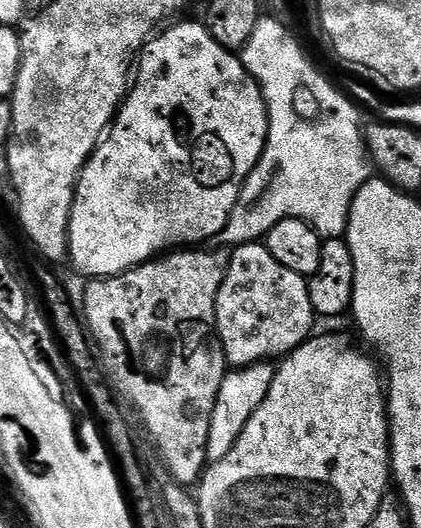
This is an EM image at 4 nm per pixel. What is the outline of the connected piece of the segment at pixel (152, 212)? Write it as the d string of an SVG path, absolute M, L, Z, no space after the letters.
M177 22L174 26L166 25L161 35L149 38L139 54L139 61L135 66L135 81L125 96L125 101L112 126L104 135L103 141L93 151L89 162L83 168L81 178L77 182L77 191L73 193L73 207L69 217L69 253L68 261L73 261L73 270L88 280L98 278L114 278L135 266L142 266L144 262L156 259L162 252L172 251L174 248L193 248L198 244L205 244L208 238L216 239L221 230L229 222L231 212L241 195L241 188L249 178L249 173L257 167L261 153L265 151L265 141L269 135L269 113L265 107L265 97L261 85L247 72L240 57L234 51L223 48L214 40L208 25L200 26L197 22Z

